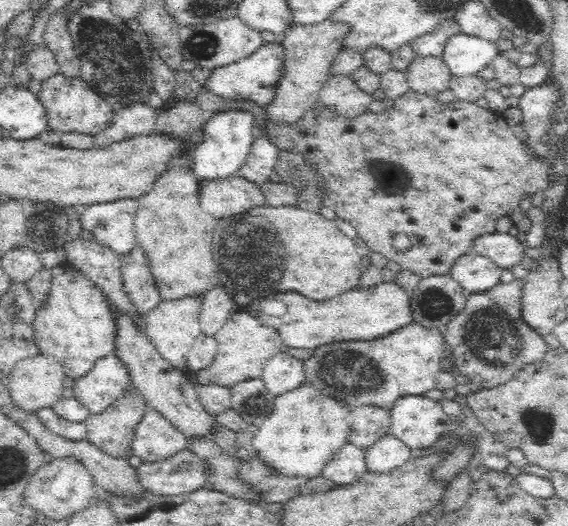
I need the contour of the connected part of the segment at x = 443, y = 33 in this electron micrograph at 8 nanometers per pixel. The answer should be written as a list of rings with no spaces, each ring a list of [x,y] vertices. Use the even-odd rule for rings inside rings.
[[[454,18],[444,19],[430,34],[419,36],[410,44],[416,55],[442,57],[451,36],[460,33],[460,25]]]

